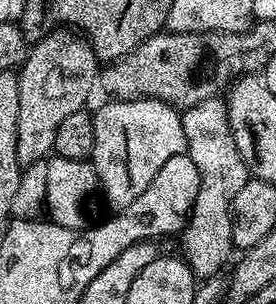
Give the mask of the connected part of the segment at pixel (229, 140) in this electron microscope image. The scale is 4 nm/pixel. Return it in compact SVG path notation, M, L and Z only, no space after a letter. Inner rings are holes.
M213 97L202 101L198 105L187 108L182 115L184 121L184 132L188 142L187 155L198 165L200 173L200 188L198 197L192 206L192 214L188 217L178 242L184 246L183 262L188 263L190 270L196 277L216 277L221 274L220 269L227 263L228 258L234 254L232 245L232 202L238 189L246 185L250 178L250 168L244 162L242 153L238 153L238 145L232 136L232 130L228 124L228 105L223 98Z

